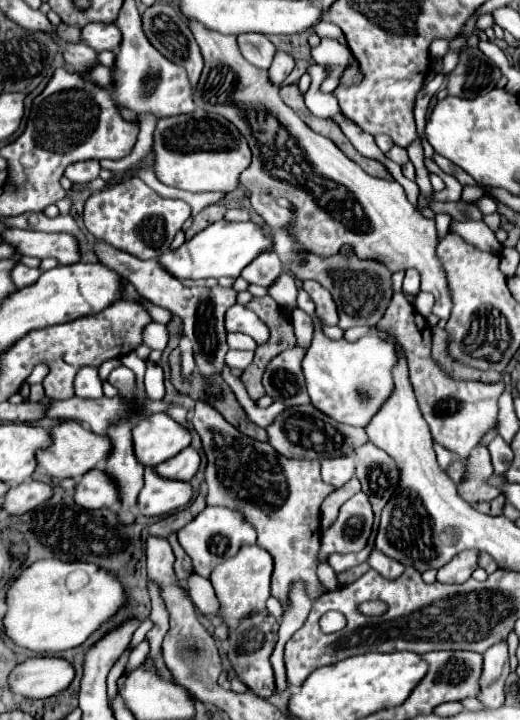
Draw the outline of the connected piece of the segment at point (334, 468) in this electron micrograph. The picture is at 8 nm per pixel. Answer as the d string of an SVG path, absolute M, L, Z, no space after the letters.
M351 455L321 461L321 477L325 483L333 487L345 485L353 477L353 471L355 471L355 461Z

